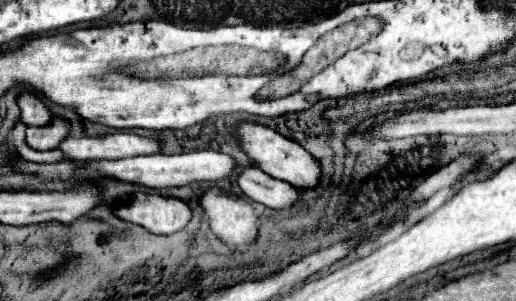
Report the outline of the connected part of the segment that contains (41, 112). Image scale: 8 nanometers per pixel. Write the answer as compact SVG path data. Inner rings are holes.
M31 91L21 93L17 105L21 109L21 121L25 125L47 125L51 121L51 113L43 105L43 101Z

